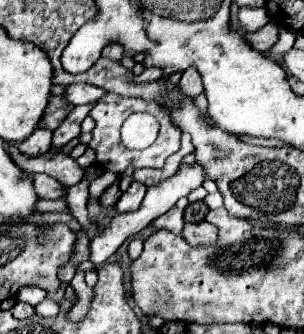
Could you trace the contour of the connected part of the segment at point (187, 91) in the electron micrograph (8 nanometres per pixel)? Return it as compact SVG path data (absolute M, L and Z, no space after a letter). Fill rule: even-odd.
M188 68L182 74L180 88L182 88L182 94L186 98L196 98L198 94L202 94L202 78L198 76L198 72L194 72L194 68Z

